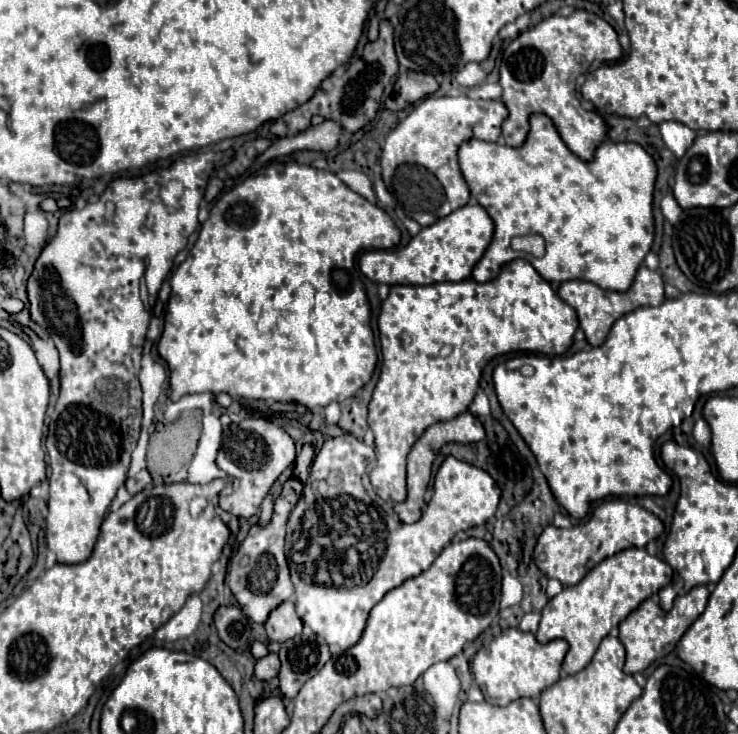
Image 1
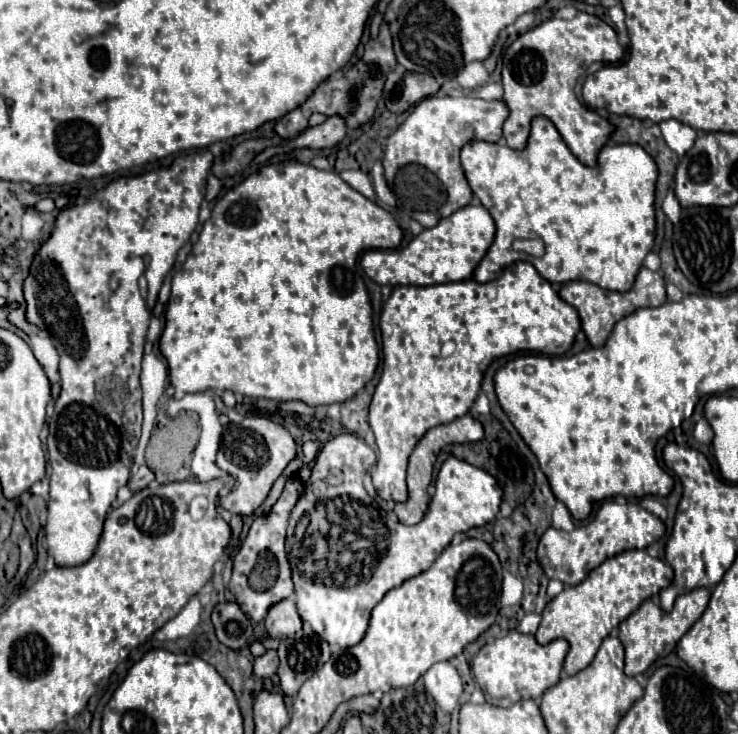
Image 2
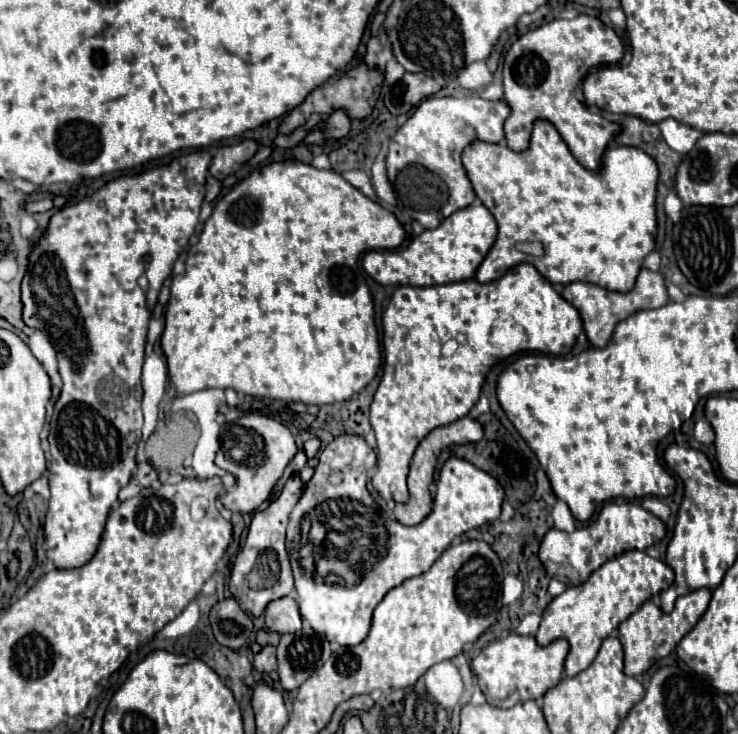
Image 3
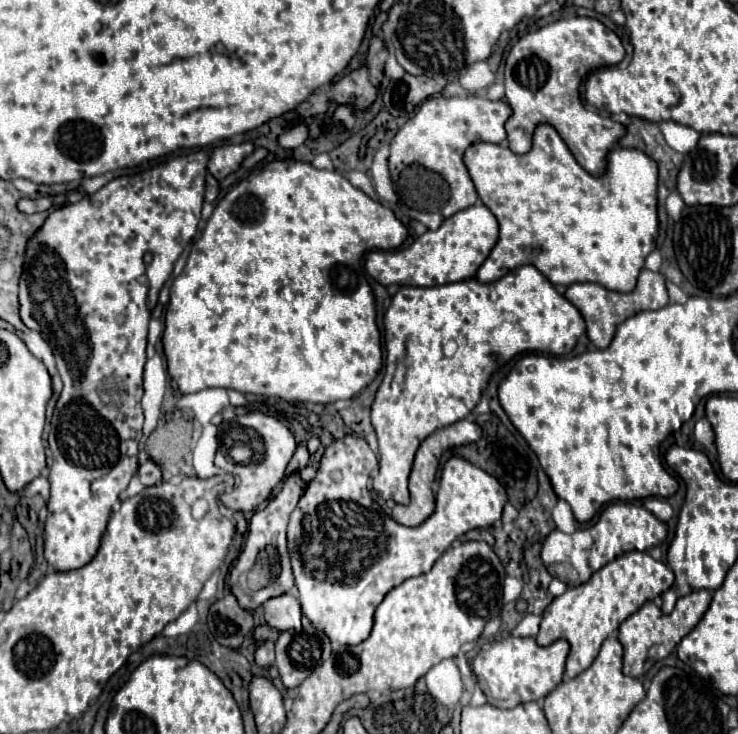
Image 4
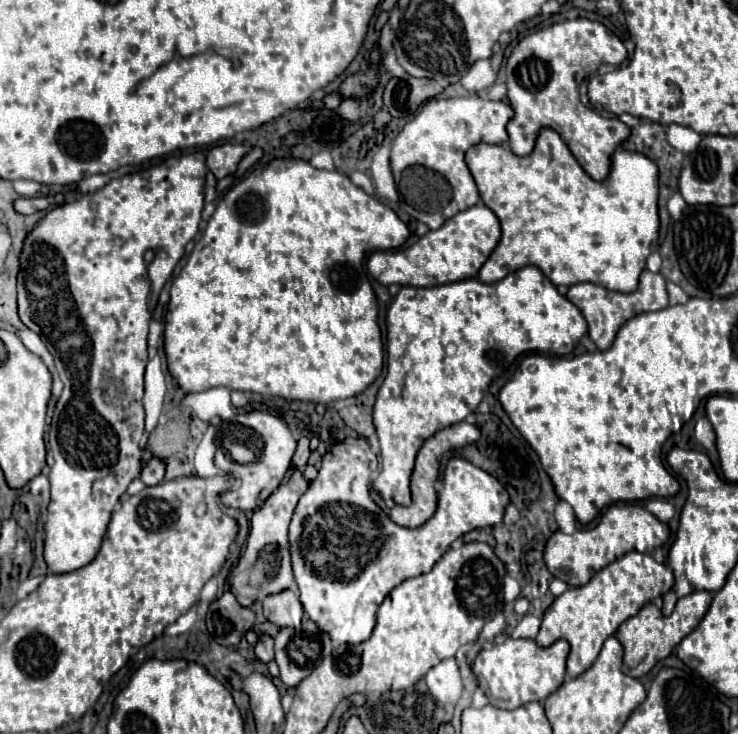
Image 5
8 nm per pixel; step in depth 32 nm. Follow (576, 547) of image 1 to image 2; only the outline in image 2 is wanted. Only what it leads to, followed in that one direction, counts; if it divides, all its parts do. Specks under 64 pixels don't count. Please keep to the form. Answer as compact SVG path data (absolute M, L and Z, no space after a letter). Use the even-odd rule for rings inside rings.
M608 500L598 508L596 516L588 524L578 526L572 532L556 530L550 526L538 542L536 558L548 578L556 578L556 580L564 582L566 586L572 586L572 584L582 582L590 574L590 570L594 570L606 558L620 554L624 550L632 550L632 548L642 550L648 544L656 542L662 534L664 534L664 524L652 512L644 510L638 504Z

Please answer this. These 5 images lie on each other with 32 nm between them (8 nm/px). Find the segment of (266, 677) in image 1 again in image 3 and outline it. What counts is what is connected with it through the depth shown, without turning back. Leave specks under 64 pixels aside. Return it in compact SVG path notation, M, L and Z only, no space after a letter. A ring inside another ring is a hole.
M264 646L260 654L256 654L254 658L254 670L260 674L270 674L272 670L276 670L276 650L272 646Z

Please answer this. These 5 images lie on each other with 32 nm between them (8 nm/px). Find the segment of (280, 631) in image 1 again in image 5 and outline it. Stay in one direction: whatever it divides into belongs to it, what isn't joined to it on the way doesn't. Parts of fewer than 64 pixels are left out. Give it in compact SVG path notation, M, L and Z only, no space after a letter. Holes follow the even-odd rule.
M294 590L280 592L276 596L268 596L268 600L262 602L264 616L268 622L276 624L278 628L296 628L302 620L302 604L298 600L298 594Z

